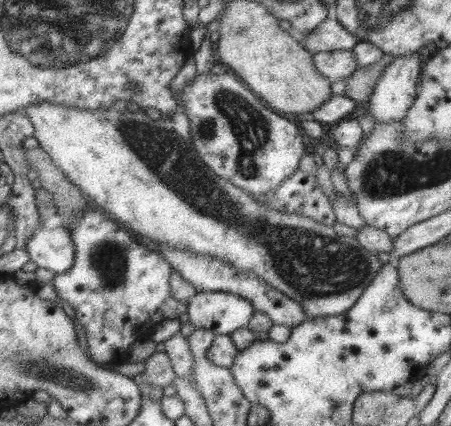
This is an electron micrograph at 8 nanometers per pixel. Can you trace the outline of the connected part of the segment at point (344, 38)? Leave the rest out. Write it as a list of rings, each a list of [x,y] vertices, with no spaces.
[[[325,18],[312,33],[300,41],[302,48],[311,54],[319,51],[351,50],[361,42],[354,34],[350,34],[332,18]]]

